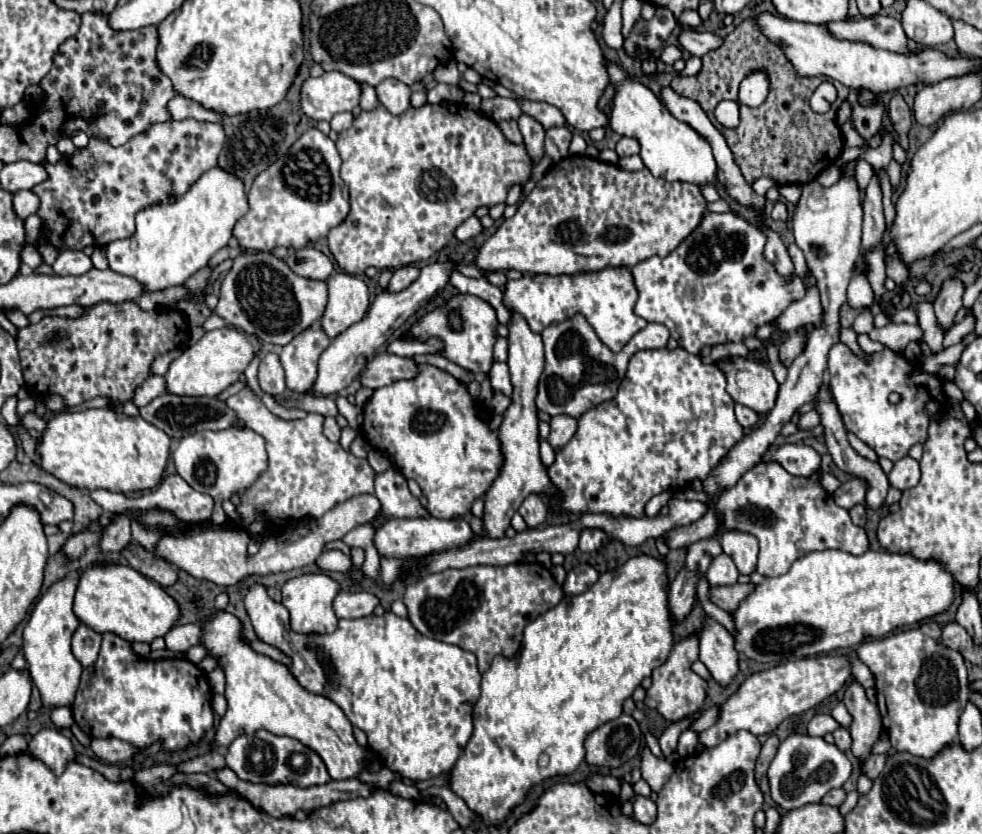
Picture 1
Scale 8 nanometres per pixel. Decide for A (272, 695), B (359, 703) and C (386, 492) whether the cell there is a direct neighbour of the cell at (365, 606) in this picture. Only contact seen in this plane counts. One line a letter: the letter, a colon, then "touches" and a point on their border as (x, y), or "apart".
A: apart
B: touches (356, 618)
C: apart

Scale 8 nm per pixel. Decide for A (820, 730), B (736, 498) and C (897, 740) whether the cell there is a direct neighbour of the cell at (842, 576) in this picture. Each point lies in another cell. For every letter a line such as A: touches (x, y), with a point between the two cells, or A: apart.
A: apart
B: touches (808, 554)
C: touches (875, 638)

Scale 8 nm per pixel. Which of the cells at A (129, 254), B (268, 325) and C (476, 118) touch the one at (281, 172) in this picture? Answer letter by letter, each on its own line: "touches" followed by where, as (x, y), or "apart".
A: touches (243, 215)
B: touches (265, 251)
C: touches (345, 189)

